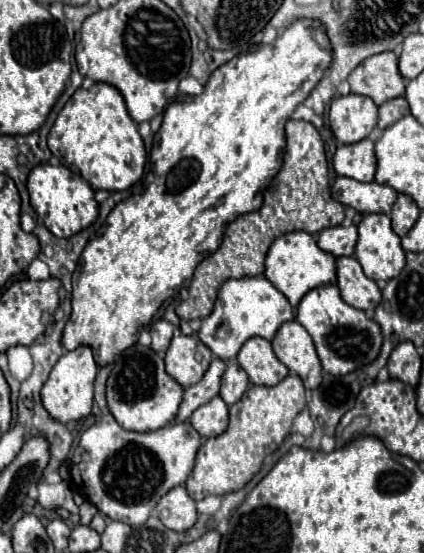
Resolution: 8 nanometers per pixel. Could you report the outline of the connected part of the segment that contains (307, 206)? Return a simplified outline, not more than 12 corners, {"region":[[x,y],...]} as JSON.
{"region":[[289,119],[283,167],[261,209],[237,217],[199,263],[189,321],[223,281],[263,275],[279,235],[343,223],[319,131]]}

